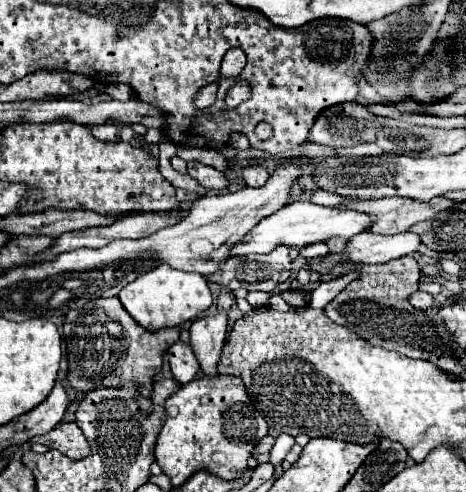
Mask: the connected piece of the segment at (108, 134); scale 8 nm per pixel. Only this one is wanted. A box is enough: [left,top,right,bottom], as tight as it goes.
[94,124,120,142]

